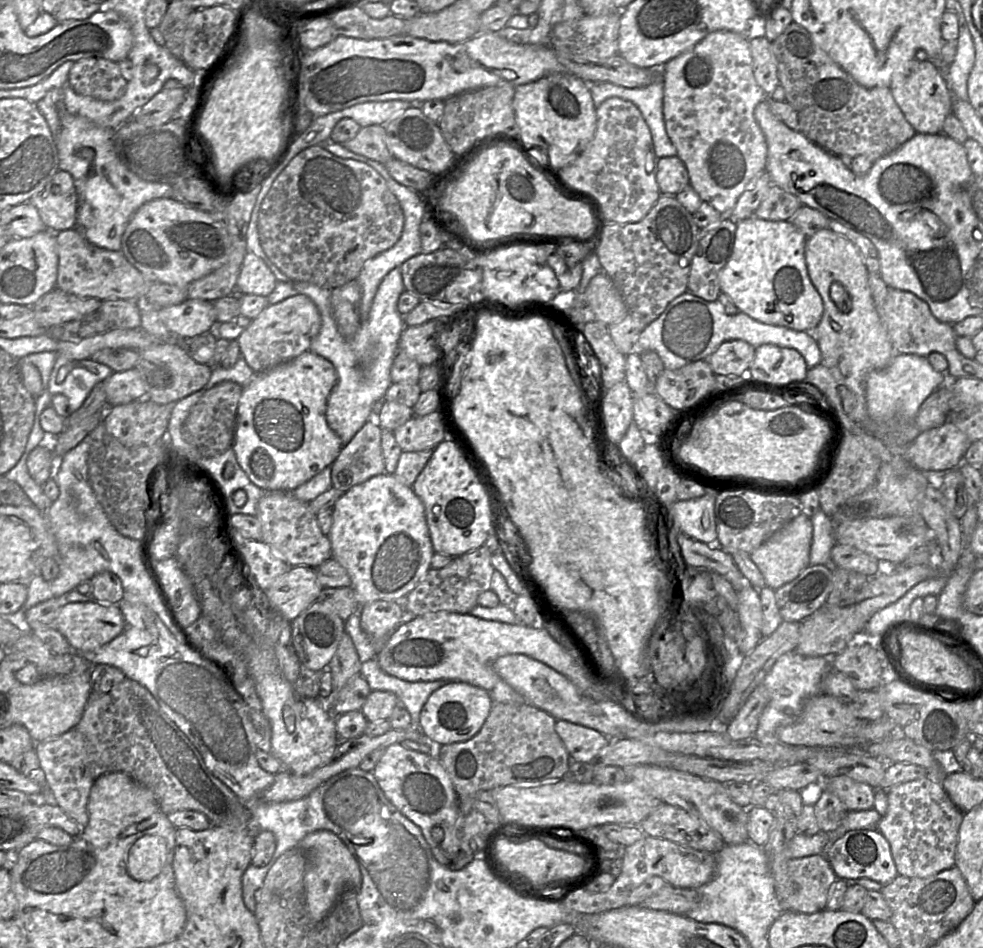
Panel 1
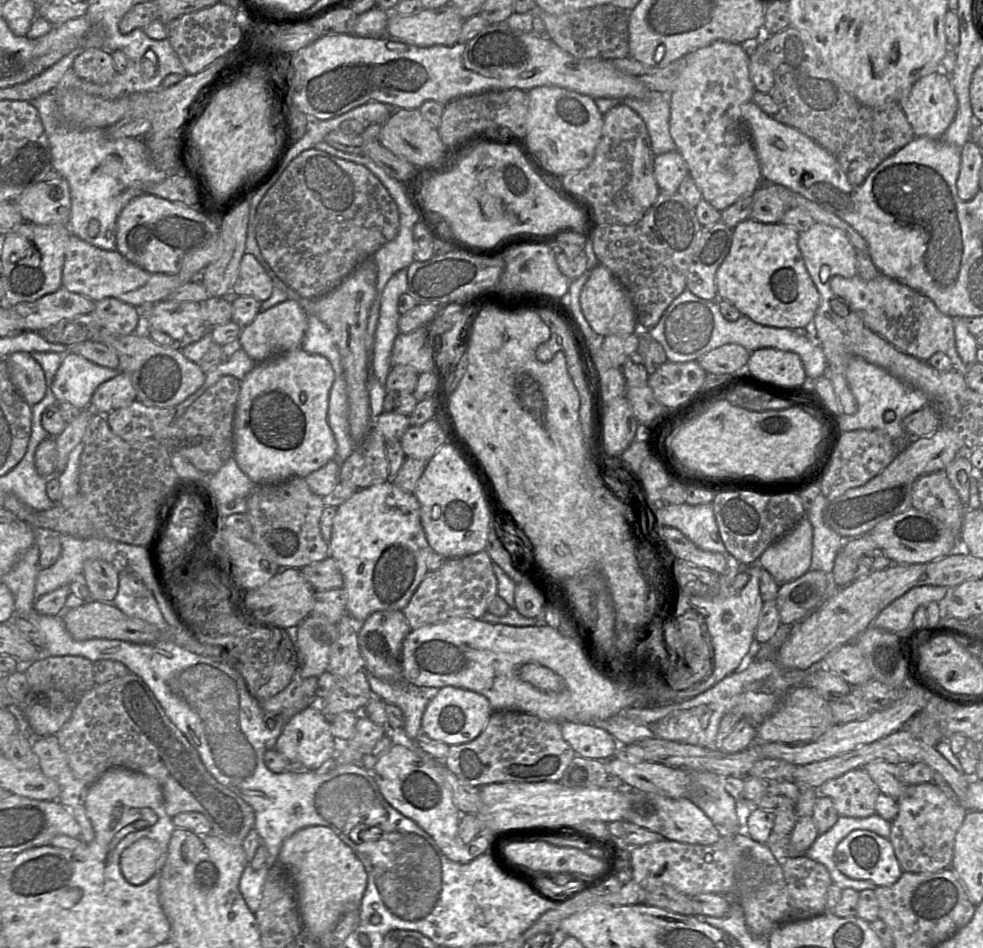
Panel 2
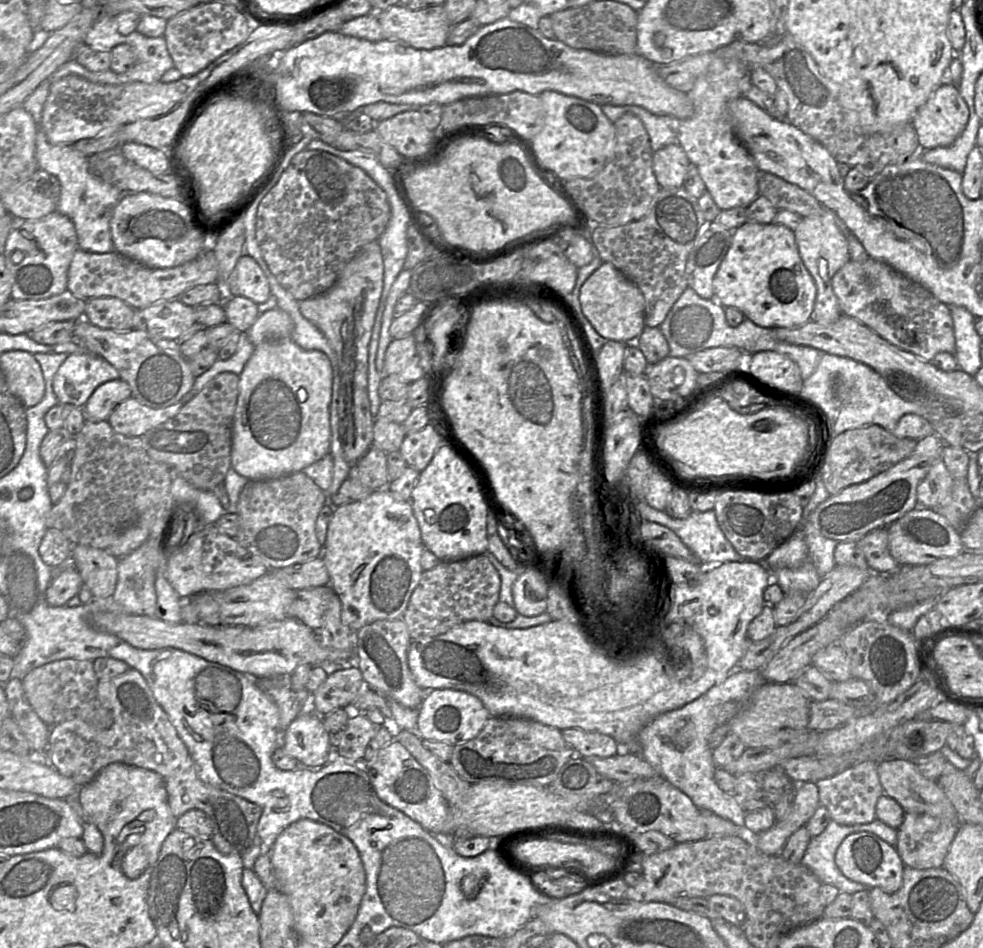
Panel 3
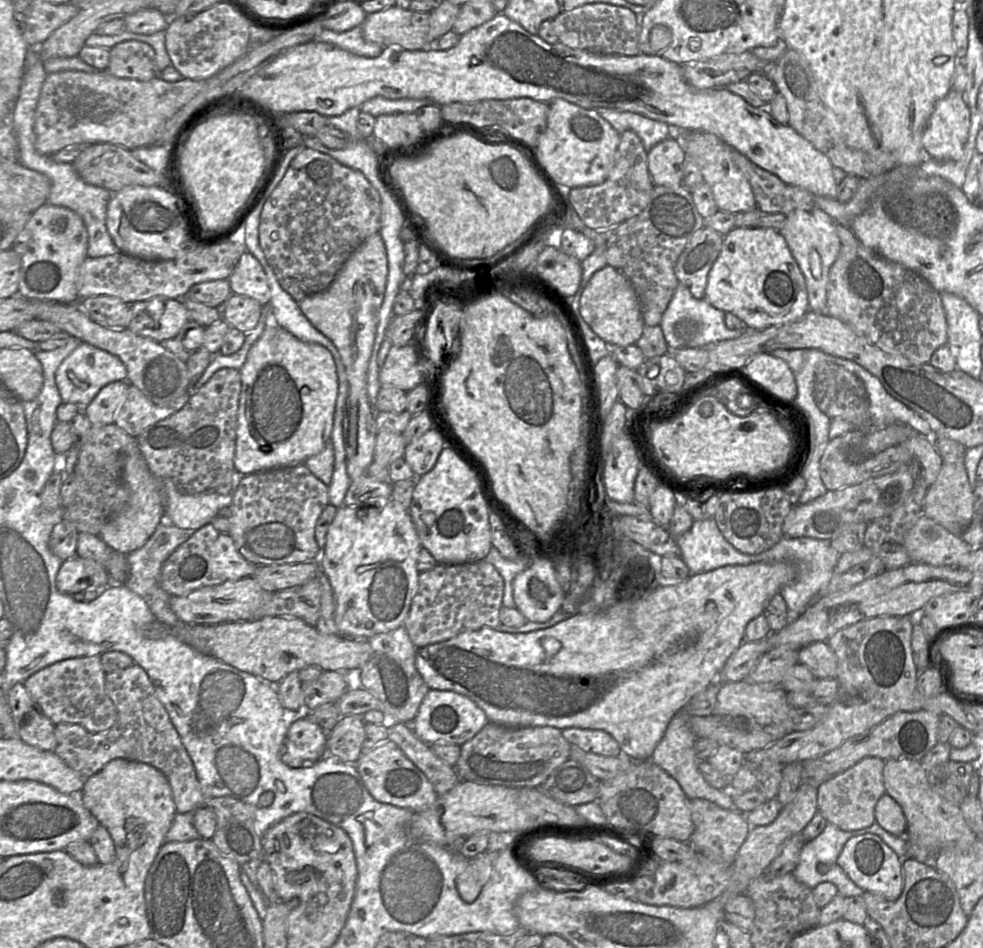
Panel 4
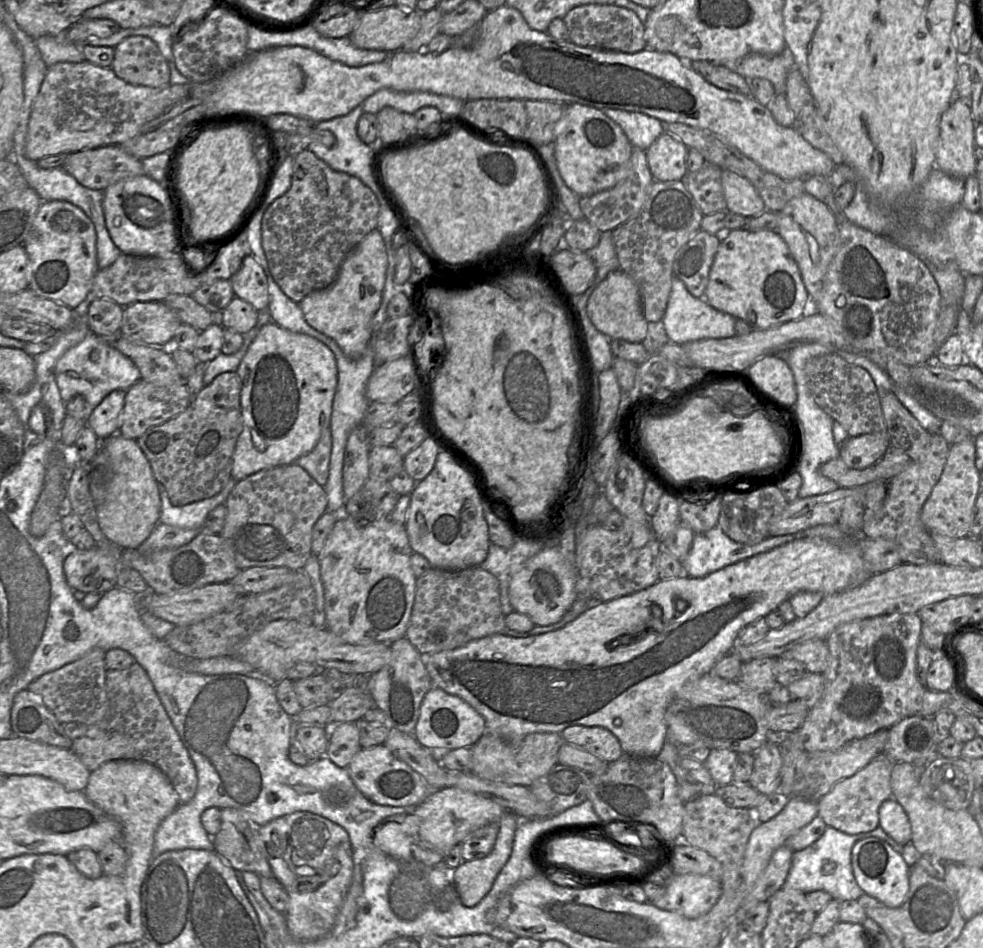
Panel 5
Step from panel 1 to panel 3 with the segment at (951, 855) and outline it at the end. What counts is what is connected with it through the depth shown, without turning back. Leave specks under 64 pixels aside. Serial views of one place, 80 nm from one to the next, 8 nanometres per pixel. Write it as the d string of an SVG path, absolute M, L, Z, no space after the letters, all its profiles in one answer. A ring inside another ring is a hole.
M905 813L897 829L896 850L905 866L915 869L941 868L958 828L959 825L927 814Z

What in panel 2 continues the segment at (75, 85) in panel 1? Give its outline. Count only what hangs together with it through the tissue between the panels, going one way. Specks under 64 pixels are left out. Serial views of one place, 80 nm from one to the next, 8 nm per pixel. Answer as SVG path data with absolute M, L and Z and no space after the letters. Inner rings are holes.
M93 47L75 58L72 69L77 77L98 85L109 83L116 74L111 53Z

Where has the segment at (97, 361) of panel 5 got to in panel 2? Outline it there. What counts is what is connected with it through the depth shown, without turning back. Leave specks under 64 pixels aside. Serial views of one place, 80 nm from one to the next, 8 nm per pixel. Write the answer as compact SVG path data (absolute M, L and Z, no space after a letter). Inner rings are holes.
M66 352L53 381L52 392L57 402L69 402L79 409L89 406L97 387L119 373L86 358Z

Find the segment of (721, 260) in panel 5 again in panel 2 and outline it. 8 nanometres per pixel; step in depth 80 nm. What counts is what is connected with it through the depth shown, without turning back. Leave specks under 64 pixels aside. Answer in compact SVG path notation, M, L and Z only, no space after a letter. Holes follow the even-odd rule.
M747 218L733 229L732 242L724 261L716 271L717 299L733 305L741 315L770 327L788 328L794 331L808 329L820 303L820 294L808 274L798 247L799 232L780 222L762 223Z

